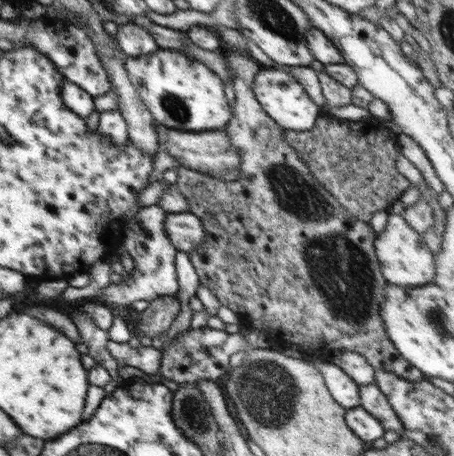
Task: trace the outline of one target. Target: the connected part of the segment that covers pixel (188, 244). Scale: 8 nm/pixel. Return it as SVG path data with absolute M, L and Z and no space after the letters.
M190 211L180 213L167 213L164 227L168 233L168 239L178 252L193 252L202 245L208 236L202 221Z

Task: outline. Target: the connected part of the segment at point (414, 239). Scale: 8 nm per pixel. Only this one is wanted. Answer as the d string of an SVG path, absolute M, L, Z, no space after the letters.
M389 213L384 230L376 236L375 250L384 278L396 286L424 286L434 283L435 258L418 234L398 213Z

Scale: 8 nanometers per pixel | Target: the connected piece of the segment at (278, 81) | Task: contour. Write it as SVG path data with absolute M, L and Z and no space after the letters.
M262 67L254 78L253 91L262 109L275 124L278 124L280 129L303 132L315 128L318 116L321 114L321 107L308 96L302 84L288 71L274 69L274 67Z

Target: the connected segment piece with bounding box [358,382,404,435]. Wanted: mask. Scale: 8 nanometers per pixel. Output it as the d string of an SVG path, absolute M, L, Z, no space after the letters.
M375 382L360 384L358 388L361 399L359 406L370 412L382 424L384 430L392 430L392 432L398 432L398 434L402 435L402 432L404 432L402 421L390 406L386 396L379 390L377 384Z

